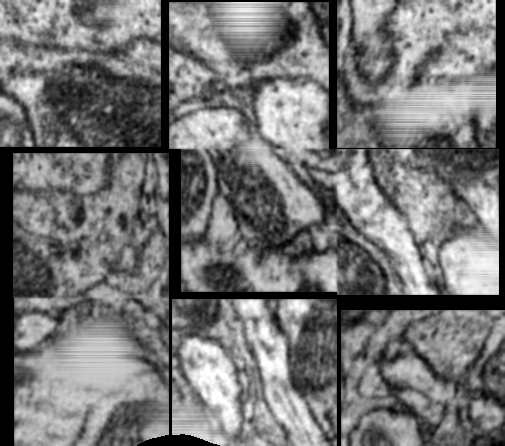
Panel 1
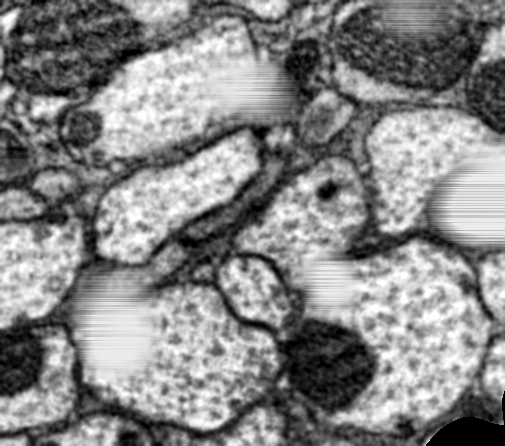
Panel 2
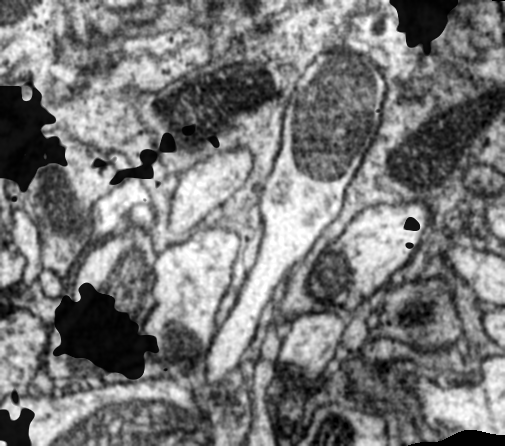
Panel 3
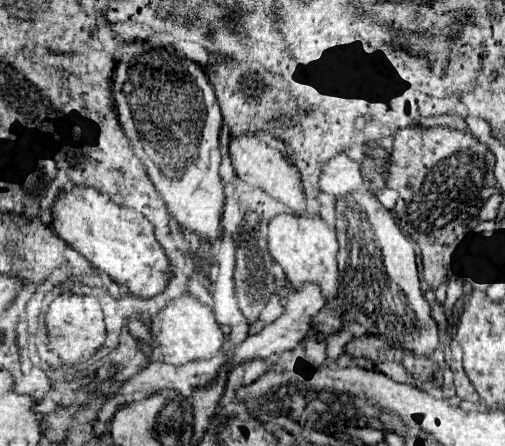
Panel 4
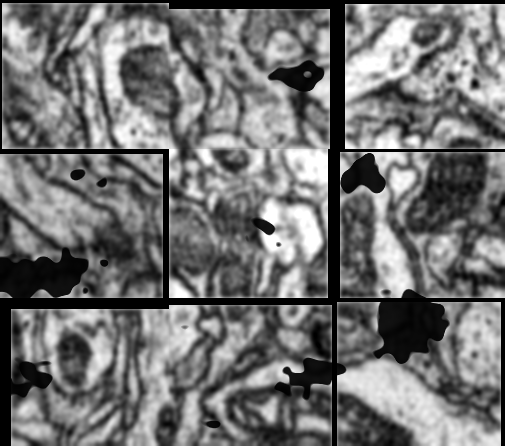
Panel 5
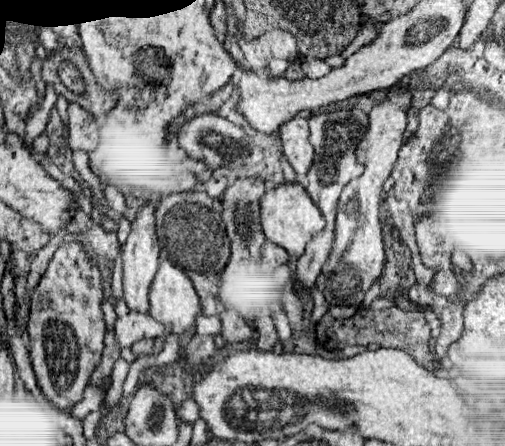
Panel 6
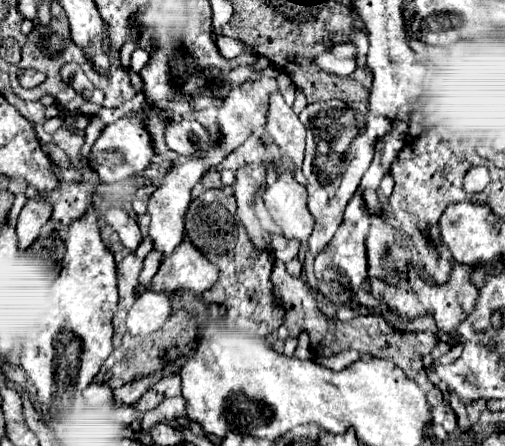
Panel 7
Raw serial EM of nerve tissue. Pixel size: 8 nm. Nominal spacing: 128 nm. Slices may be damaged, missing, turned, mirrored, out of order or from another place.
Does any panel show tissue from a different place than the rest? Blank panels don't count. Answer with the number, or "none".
2

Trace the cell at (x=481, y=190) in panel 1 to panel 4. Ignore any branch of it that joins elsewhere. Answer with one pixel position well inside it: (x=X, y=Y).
(x=262, y=166)

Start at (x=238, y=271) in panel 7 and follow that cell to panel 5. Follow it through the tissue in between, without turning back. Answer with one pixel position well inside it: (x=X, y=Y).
(x=186, y=231)

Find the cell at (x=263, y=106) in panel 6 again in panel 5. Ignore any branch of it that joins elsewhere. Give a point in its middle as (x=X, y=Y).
(x=396, y=52)

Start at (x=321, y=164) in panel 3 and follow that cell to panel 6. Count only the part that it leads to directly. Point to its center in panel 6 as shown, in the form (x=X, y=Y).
(x=150, y=31)

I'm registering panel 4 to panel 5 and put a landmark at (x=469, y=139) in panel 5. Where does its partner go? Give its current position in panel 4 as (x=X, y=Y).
(x=466, y=138)

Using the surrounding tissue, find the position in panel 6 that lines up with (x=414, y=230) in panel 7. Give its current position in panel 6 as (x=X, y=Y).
(x=413, y=219)

